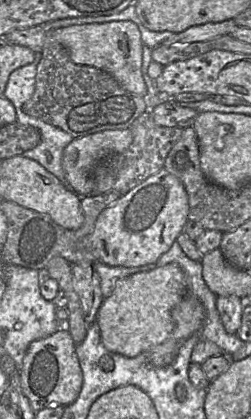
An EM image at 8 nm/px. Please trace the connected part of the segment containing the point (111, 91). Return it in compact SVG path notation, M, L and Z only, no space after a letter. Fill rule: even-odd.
M46 30L41 50L41 59L37 64L35 91L23 105L23 111L80 138L106 130L129 128L133 121L148 110L146 97L125 90L108 72L89 65L75 64L67 49L54 36L55 30Z

